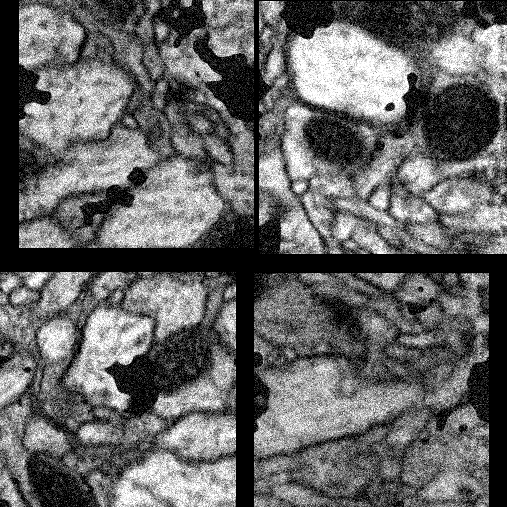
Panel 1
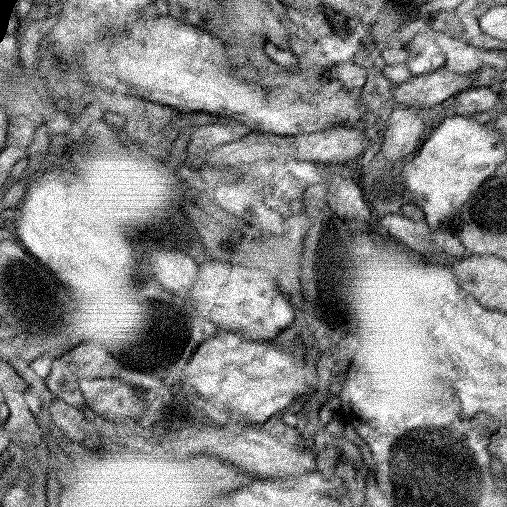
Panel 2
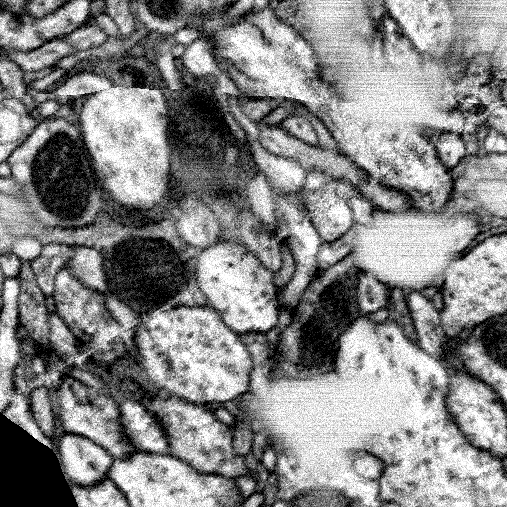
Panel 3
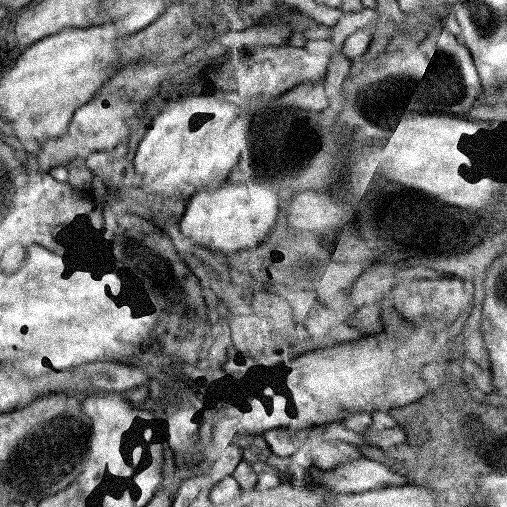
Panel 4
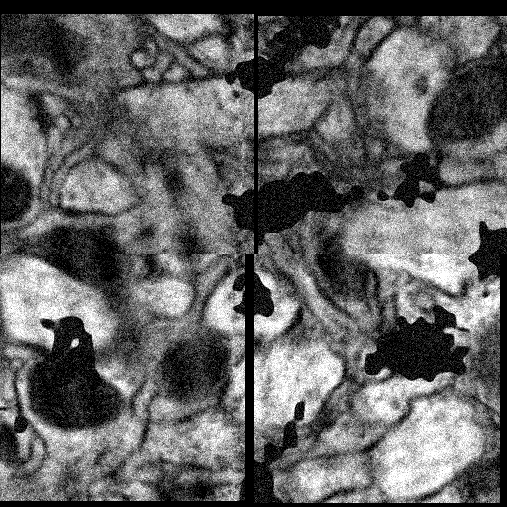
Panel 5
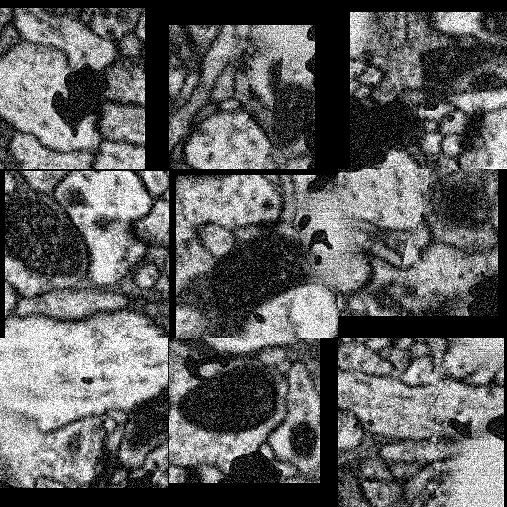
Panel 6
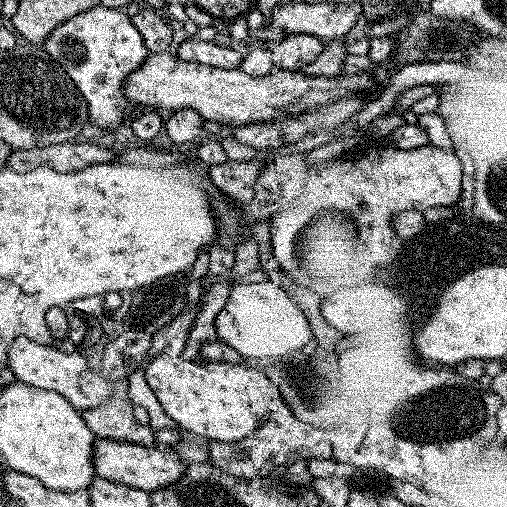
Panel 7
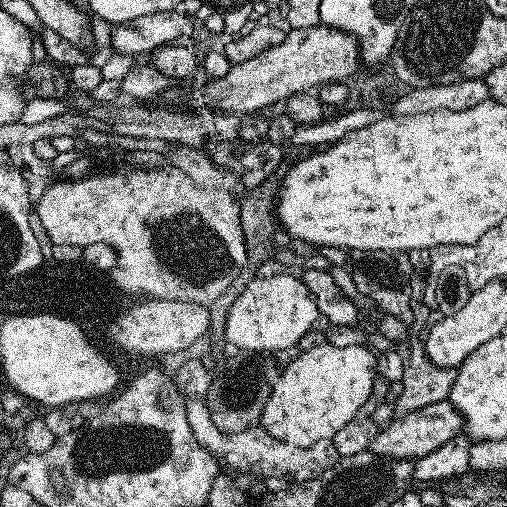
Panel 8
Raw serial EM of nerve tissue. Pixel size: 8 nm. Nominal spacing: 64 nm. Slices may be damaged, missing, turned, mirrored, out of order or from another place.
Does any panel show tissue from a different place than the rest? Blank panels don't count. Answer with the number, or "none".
none

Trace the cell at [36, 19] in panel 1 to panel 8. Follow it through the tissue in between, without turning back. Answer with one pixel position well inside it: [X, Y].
[273, 314]

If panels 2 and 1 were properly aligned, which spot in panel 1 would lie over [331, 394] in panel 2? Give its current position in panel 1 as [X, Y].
[154, 80]

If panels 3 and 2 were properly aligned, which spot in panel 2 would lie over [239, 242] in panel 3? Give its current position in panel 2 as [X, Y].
[216, 262]

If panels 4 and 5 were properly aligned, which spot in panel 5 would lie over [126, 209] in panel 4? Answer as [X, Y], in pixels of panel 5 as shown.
[357, 320]

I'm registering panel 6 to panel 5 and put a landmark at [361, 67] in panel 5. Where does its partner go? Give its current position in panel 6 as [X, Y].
[160, 203]

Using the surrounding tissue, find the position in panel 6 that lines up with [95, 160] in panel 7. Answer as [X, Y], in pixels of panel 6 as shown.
[94, 304]

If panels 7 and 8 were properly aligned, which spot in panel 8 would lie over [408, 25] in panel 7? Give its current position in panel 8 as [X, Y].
[56, 61]

